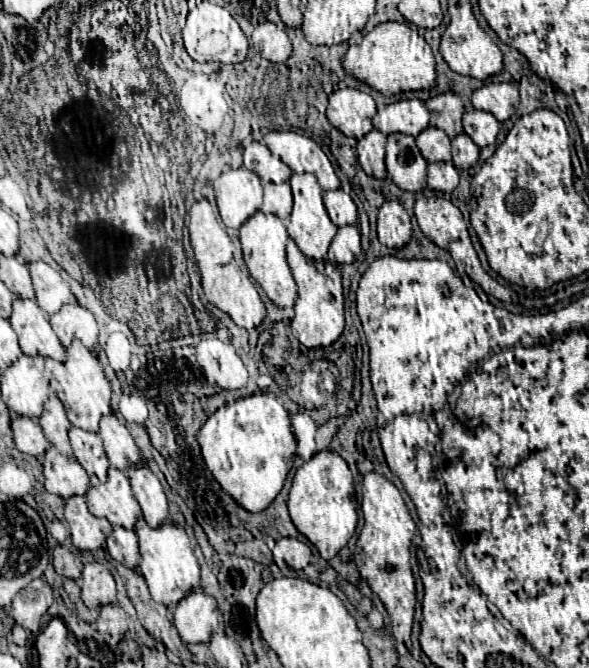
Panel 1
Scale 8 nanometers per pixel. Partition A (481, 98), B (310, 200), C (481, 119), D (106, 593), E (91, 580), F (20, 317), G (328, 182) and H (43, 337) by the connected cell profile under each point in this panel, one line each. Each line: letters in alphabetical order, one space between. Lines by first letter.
A
B
C
D E
F H
G

